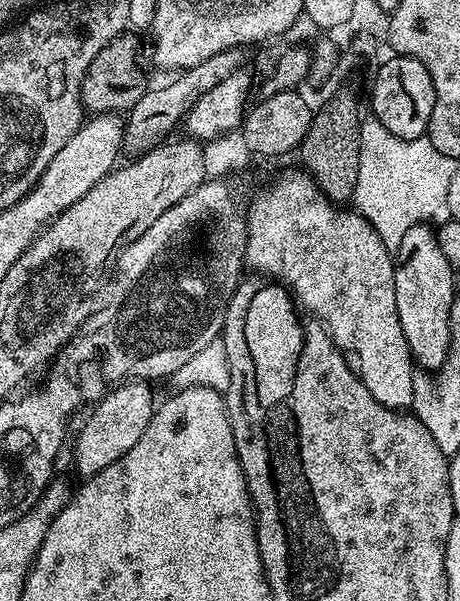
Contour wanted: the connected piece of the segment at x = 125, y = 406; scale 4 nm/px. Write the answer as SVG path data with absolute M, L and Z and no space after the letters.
M126 380L107 389L93 403L94 411L87 416L78 439L72 442L73 469L79 470L83 479L91 478L96 472L108 468L108 464L120 460L120 456L124 456L124 452L128 452L128 448L140 440L156 409L156 397L146 386L149 385L142 380Z

